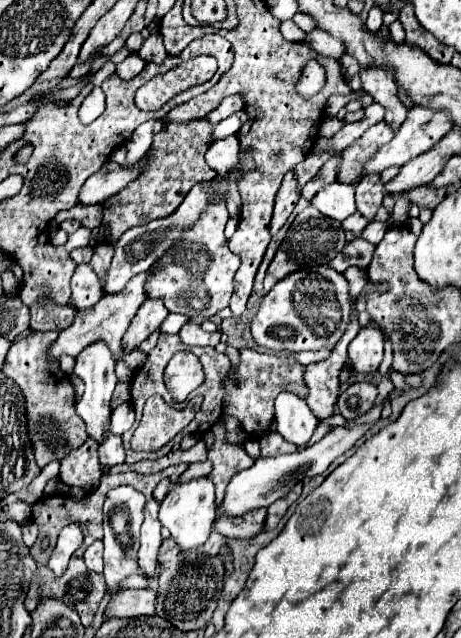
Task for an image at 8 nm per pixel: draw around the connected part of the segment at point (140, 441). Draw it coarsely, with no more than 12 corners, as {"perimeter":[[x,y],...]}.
{"perimeter":[[149,397],[131,449],[155,451],[195,417],[203,397],[171,409]]}

